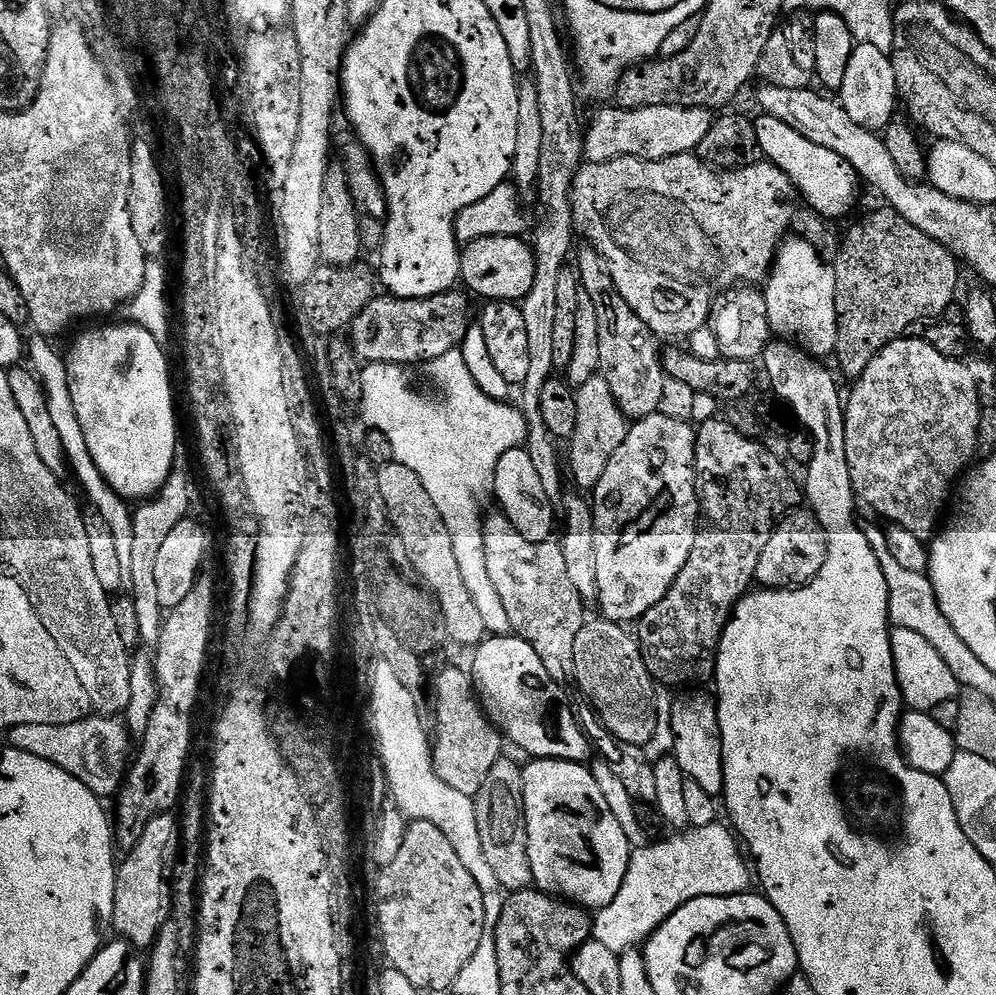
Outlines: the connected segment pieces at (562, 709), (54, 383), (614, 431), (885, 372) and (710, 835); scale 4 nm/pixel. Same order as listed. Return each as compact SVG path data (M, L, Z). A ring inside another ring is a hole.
M509 634L506 636L489 635L487 638L475 645L474 652L476 657L472 660L472 668L470 667L470 675L474 681L474 687L478 693L480 707L484 709L484 715L493 721L501 733L506 734L521 748L524 752L529 752L529 757L539 758L541 760L570 760L573 762L584 762L589 759L588 756L588 736L580 729L580 724L576 721L576 716L572 713L572 708L568 705L568 696L560 689L561 681L557 677L548 673L548 668L542 666L542 658L538 658L538 654L534 654L534 646L530 646L530 642L526 642L521 636Z
M36 338L36 341L31 341L30 358L32 354L31 367L34 369L37 376L40 377L41 384L44 385L44 393L48 399L50 406L50 415L54 417L54 426L58 429L58 434L62 438L62 446L68 455L68 465L70 472L76 475L80 482L81 488L88 495L88 504L98 510L98 514L102 514L103 520L106 521L106 526L110 526L111 532L114 533L114 543L118 545L118 554L122 554L126 558L132 557L134 554L134 526L132 525L133 509L129 503L120 497L111 486L106 482L106 478L102 478L102 470L98 470L98 466L94 466L94 458L90 458L90 449L86 446L86 434L82 434L82 426L78 426L78 414L74 414L74 398L70 394L70 382L68 381L68 365L65 357L59 356L54 349L51 348L49 341L44 338Z
M598 374L590 378L590 382L575 389L575 393L578 422L574 426L574 434L570 441L572 449L568 452L568 460L566 456L566 462L567 465L569 462L572 466L572 476L576 479L577 486L591 490L598 486L602 474L606 474L606 466L610 466L610 458L614 458L618 446L622 446L630 427L630 421L622 414L603 376Z
M893 340L862 375L855 377L856 385L849 396L847 393L844 404L846 462L850 462L852 489L863 503L865 500L878 515L885 516L889 525L902 526L925 542L933 539L944 503L949 503L954 485L973 463L972 455L978 452L980 388L975 374L964 364L963 359L946 357L925 341Z
M717 822L710 826L692 828L681 834L672 834L669 840L664 840L661 844L652 842L635 849L628 857L628 869L626 878L622 878L622 890L618 890L614 902L595 913L592 939L606 946L606 950L621 954L643 945L648 937L666 922L666 918L670 918L670 914L674 914L683 904L694 898L738 896L747 893L748 883L751 880L753 883L754 880L749 861L733 829L728 826L723 828L722 824Z

